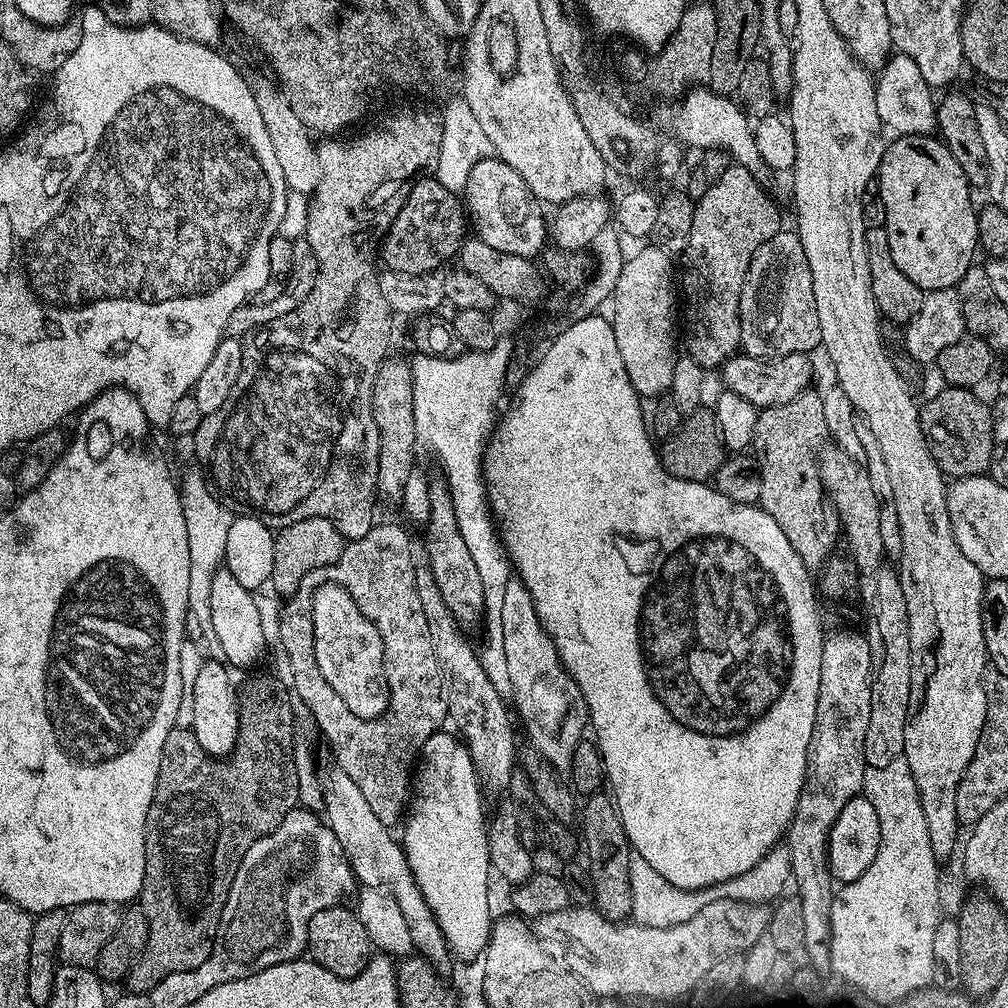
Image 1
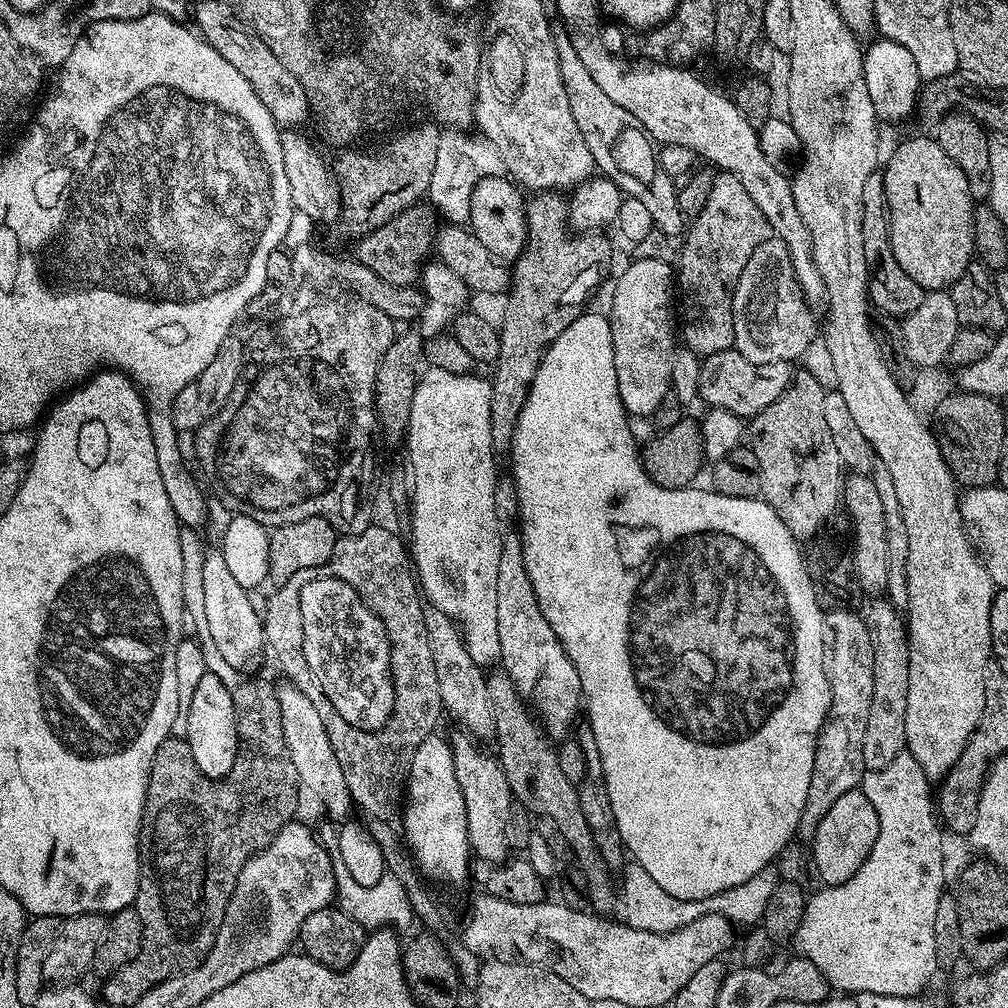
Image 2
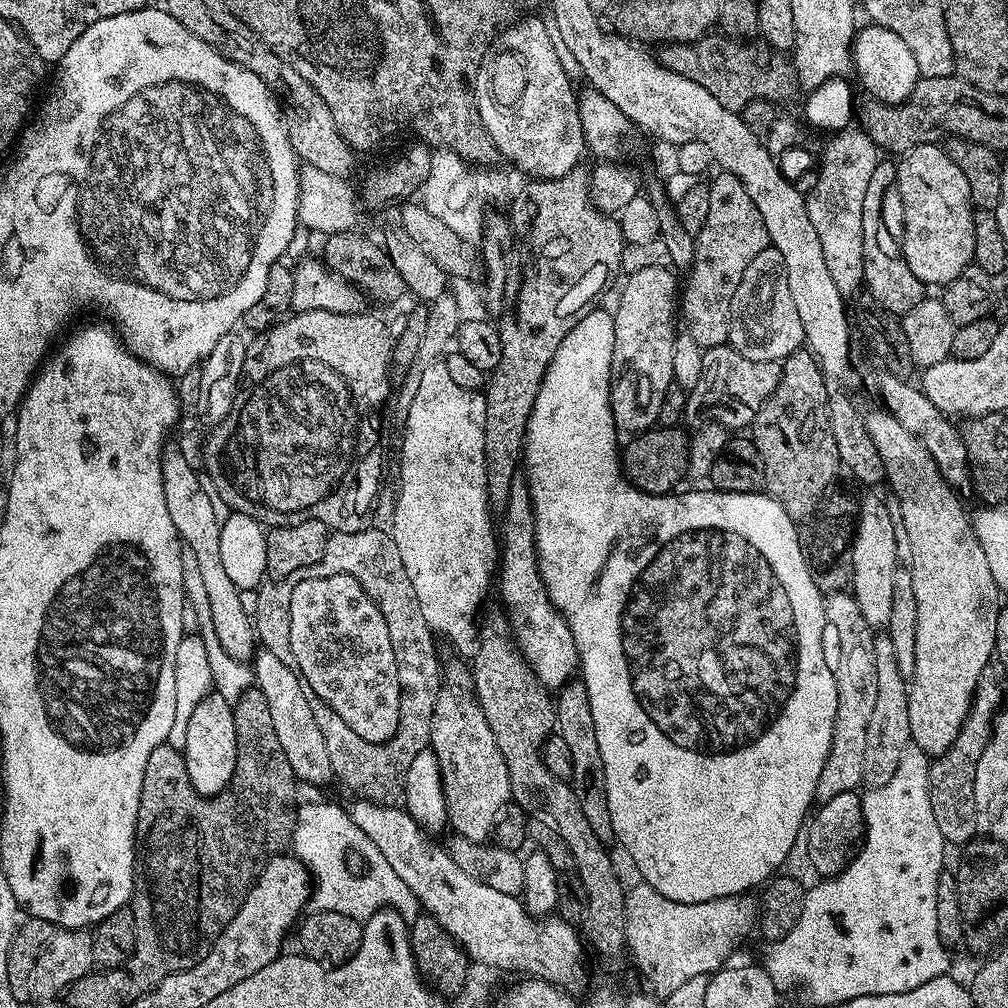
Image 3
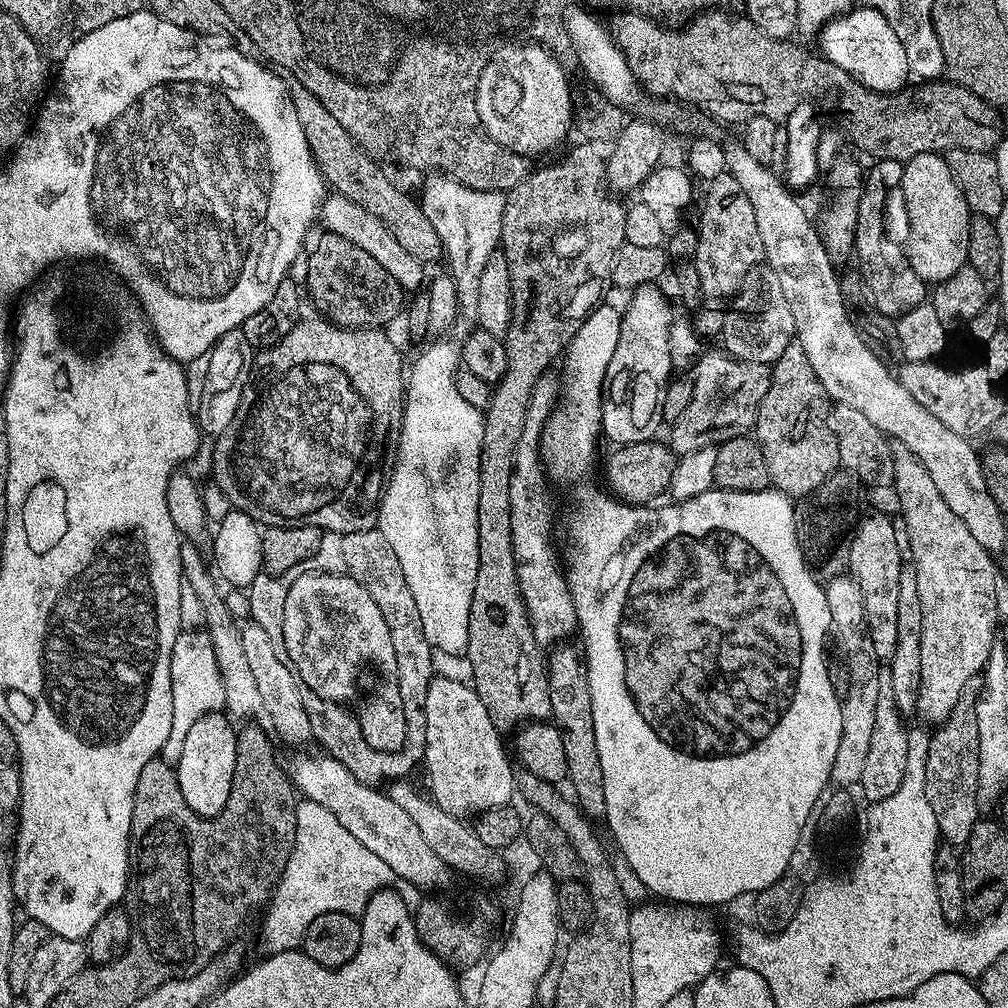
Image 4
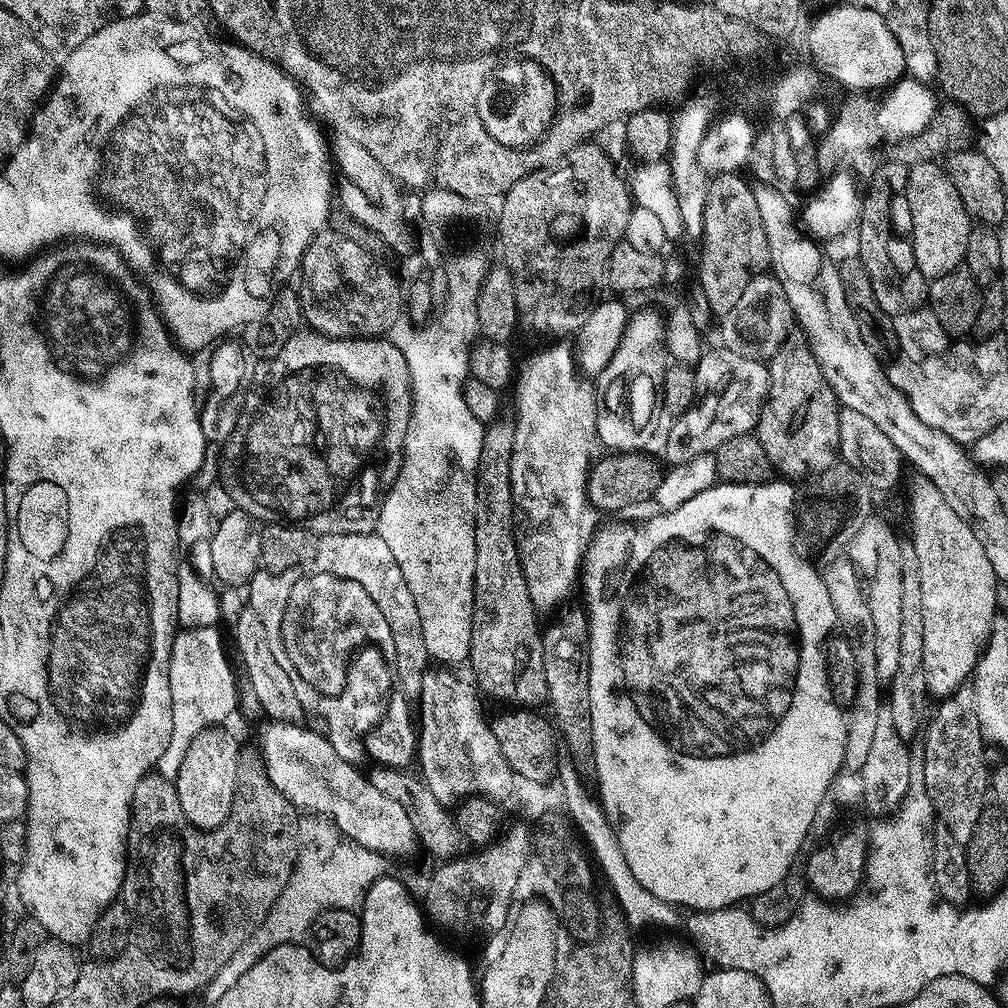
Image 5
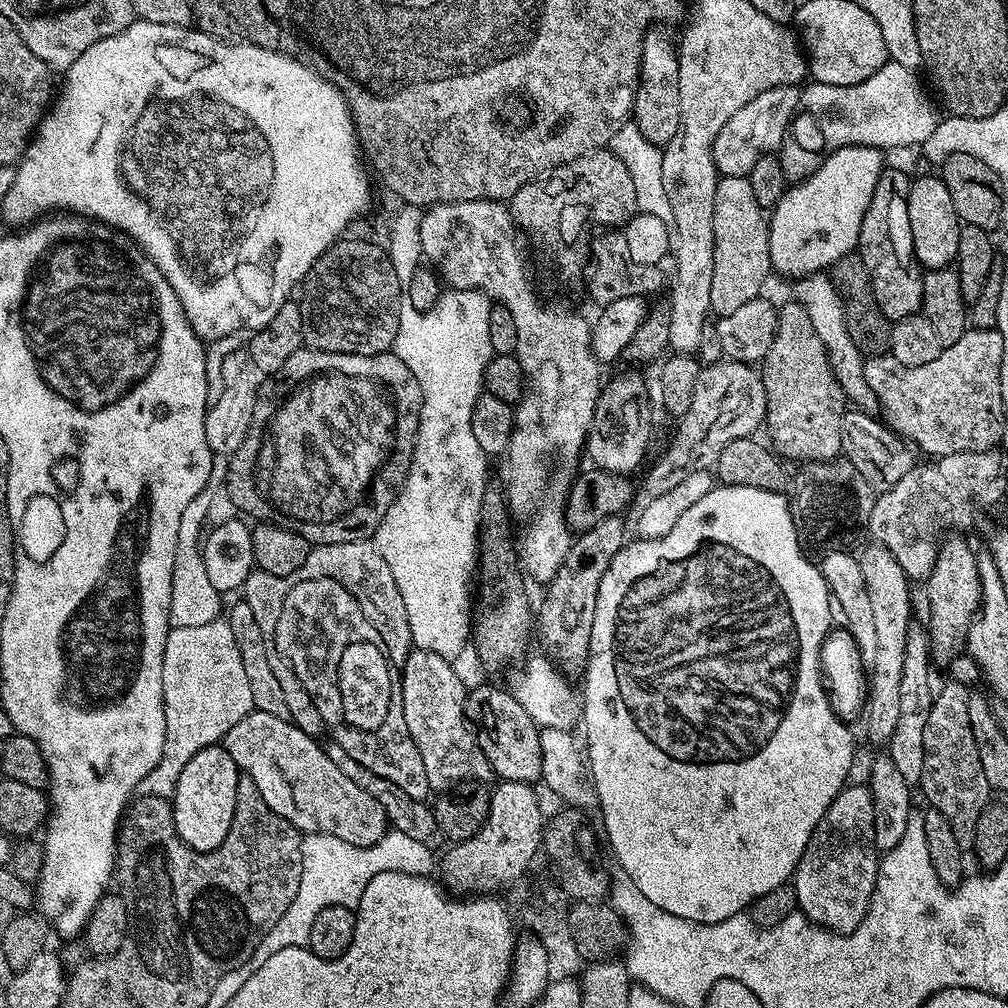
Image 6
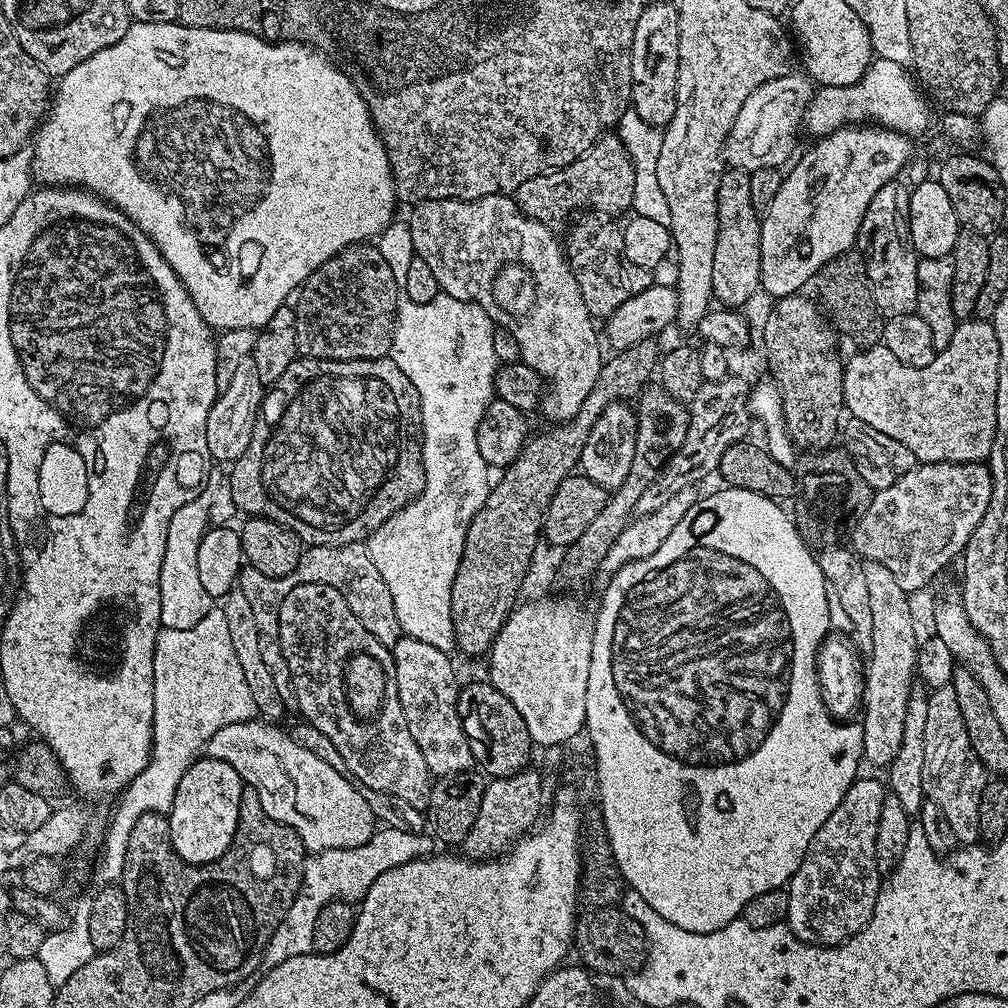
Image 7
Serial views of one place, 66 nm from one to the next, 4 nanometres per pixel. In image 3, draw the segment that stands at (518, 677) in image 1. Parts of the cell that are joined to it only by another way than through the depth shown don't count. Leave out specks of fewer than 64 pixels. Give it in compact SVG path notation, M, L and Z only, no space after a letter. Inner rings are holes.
M523 479L513 480L502 519L504 525L498 528L498 584L500 580L500 596L504 599L510 635L538 682L549 690L559 690L577 675L576 643L566 618L548 601L536 555L532 499Z

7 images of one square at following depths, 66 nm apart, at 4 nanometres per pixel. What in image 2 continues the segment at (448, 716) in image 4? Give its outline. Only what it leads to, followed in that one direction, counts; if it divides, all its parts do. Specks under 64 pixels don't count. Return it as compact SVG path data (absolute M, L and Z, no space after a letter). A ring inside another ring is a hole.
M459 735L451 737L451 748L454 754L454 770L458 774L458 786L462 790L462 798L466 806L469 849L479 859L489 860L492 864L505 863L510 856L506 838L506 826L510 818L508 809L510 782L504 784L501 761L491 751L483 752L476 745L479 743L471 735Z

